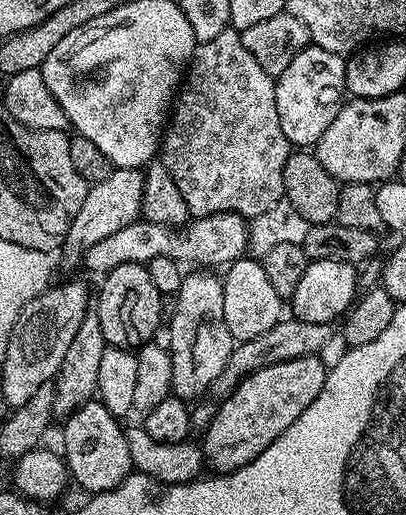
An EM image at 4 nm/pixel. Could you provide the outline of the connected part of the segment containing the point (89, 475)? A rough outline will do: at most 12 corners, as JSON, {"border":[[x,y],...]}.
{"border":[[98,399],[65,418],[73,484],[112,491],[132,472],[122,424]]}

